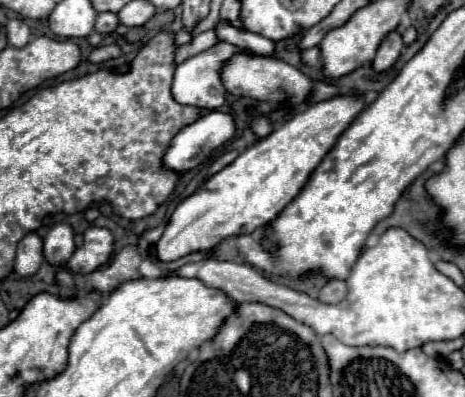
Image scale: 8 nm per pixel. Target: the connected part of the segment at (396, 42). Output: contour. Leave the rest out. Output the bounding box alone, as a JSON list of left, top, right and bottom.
[373,31,403,71]

